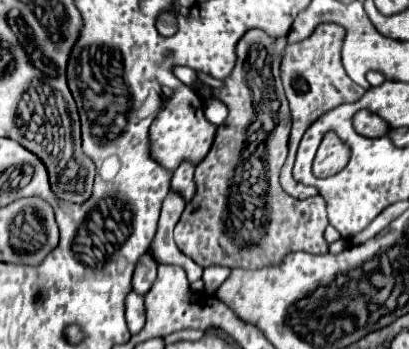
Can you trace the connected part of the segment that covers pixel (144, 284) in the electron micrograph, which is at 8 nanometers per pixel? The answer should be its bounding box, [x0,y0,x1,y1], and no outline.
[133,255,157,295]

